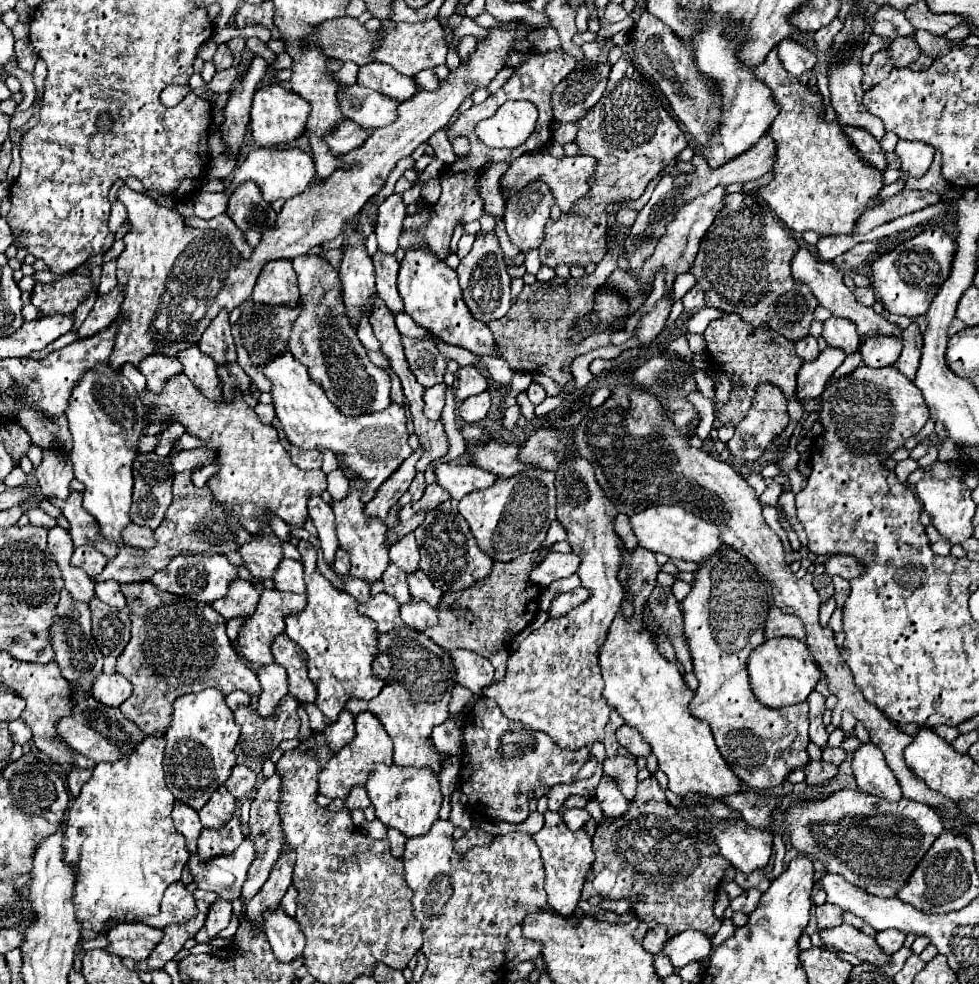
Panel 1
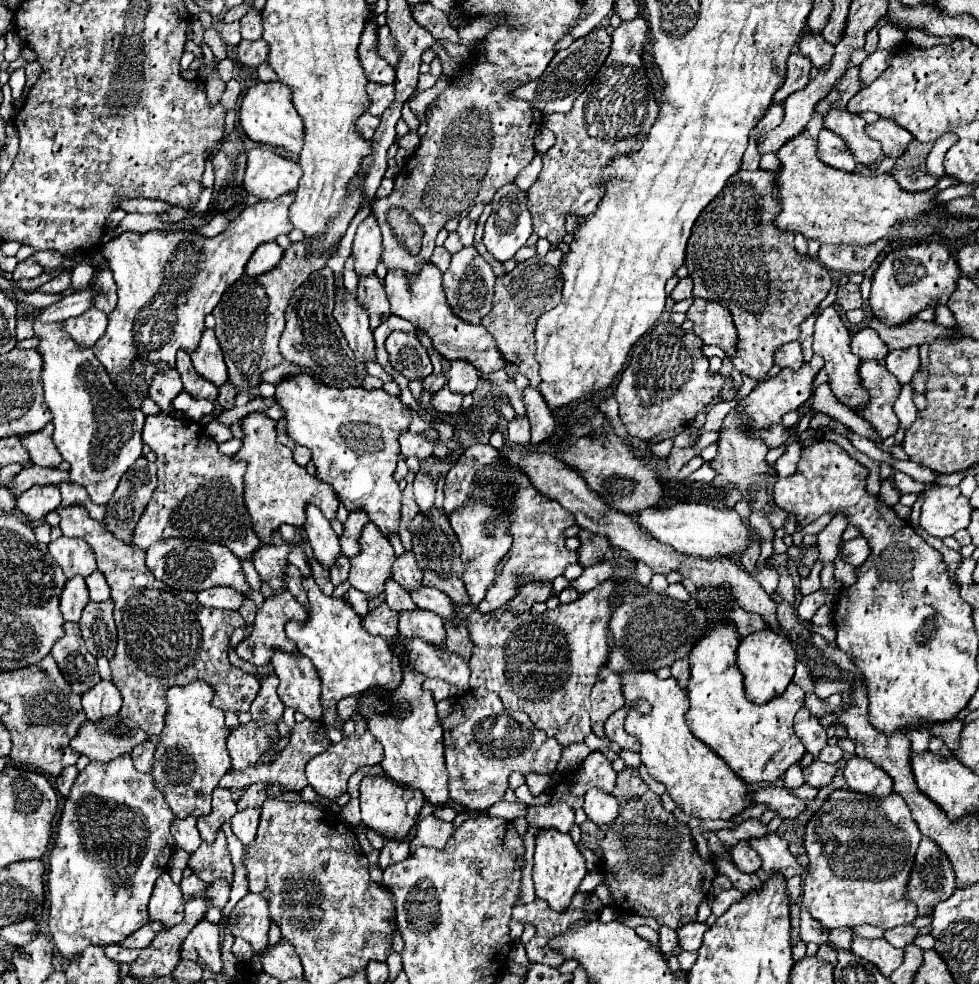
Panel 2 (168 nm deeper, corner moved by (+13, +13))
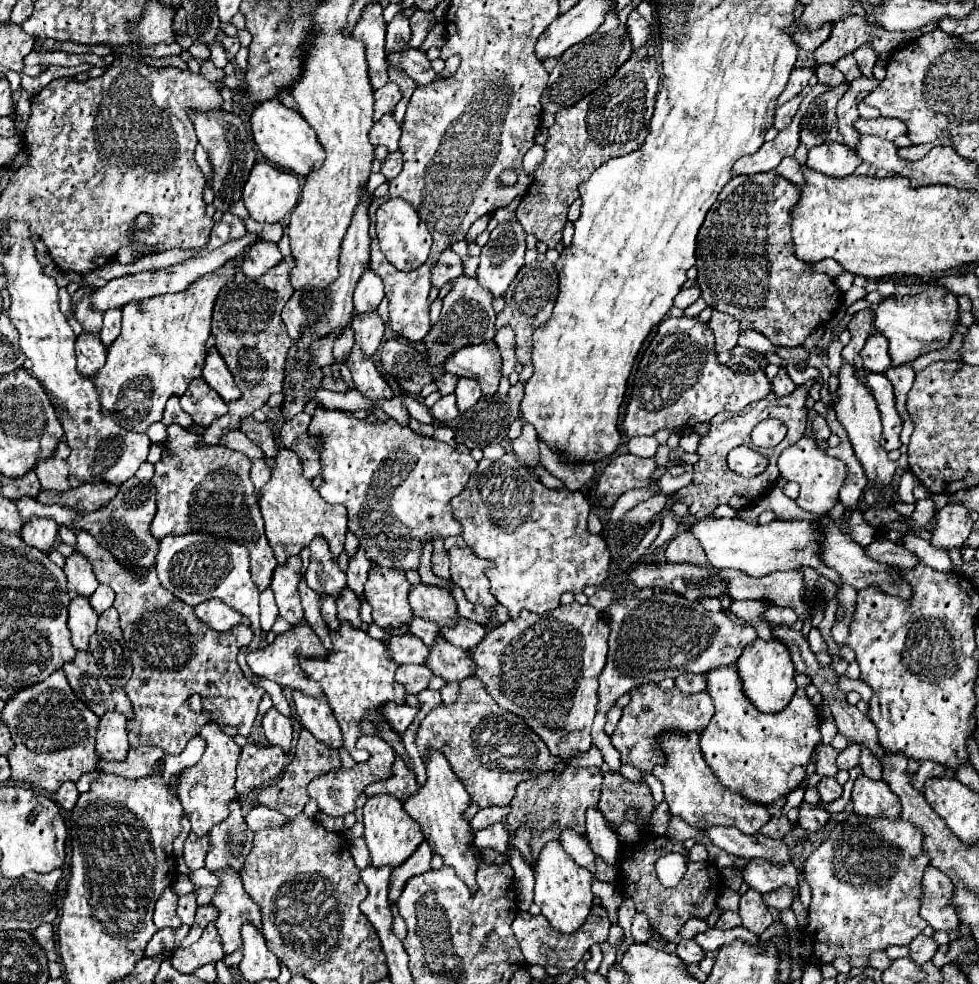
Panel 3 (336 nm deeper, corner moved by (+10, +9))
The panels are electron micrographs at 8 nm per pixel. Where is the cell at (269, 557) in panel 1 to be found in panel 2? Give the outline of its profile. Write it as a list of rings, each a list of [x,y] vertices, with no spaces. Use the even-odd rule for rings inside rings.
[[[273,532],[273,542],[261,544],[251,556],[251,562],[255,564],[261,580],[265,580],[271,588],[285,588],[283,568],[287,564],[287,554],[289,544],[277,532]]]

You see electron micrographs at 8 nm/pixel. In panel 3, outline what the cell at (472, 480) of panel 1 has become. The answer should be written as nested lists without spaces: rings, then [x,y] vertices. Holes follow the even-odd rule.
[[[506,452],[500,460],[482,458],[478,468],[468,480],[468,488],[456,498],[452,498],[452,508],[456,520],[464,528],[466,546],[478,556],[492,562],[492,568],[486,570],[490,580],[490,592],[508,608],[512,620],[520,616],[522,610],[530,612],[550,612],[560,604],[564,592],[582,592],[586,586],[600,586],[606,582],[610,572],[610,550],[602,534],[590,534],[587,528],[590,506],[582,492],[550,490],[538,476],[522,466],[514,452]]]

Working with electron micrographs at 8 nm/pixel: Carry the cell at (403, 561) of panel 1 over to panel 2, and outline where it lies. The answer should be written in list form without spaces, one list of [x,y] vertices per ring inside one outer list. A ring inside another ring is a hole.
[[[405,550],[401,556],[395,558],[393,562],[393,578],[405,588],[417,588],[421,584],[421,570],[415,564],[415,558],[409,550]]]

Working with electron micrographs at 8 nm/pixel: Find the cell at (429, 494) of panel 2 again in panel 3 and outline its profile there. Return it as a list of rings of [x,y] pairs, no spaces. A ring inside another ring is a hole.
[[[436,538],[433,541],[432,552],[432,572],[444,580],[450,578],[450,558],[448,558],[448,552],[444,550],[444,540],[442,538]]]

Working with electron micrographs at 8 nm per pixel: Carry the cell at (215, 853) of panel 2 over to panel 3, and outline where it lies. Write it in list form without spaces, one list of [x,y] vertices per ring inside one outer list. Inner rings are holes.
[[[226,868],[226,872],[220,872],[218,878],[220,886],[214,896],[218,918],[214,924],[218,928],[222,948],[228,956],[242,948],[242,934],[240,934],[242,926],[252,924],[258,930],[262,930],[262,918],[260,918],[260,908],[244,892],[238,872]]]

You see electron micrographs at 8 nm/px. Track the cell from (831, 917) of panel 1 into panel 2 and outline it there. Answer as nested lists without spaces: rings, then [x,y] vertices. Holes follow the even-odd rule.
[[[839,788],[829,794],[823,806],[813,814],[805,826],[805,852],[809,854],[809,872],[803,880],[801,900],[803,908],[821,922],[825,930],[839,926],[873,924],[879,928],[893,928],[909,924],[917,916],[915,904],[905,898],[907,878],[915,860],[915,850],[919,846],[921,832],[911,818],[907,802],[891,792],[885,798],[867,796],[853,792],[849,788]]]

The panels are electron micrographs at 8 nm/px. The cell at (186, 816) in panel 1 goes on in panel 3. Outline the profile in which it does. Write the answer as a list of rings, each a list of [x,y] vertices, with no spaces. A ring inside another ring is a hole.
[[[190,834],[184,844],[184,860],[190,870],[198,870],[204,866],[204,856],[208,852],[208,836],[198,838],[196,834]]]

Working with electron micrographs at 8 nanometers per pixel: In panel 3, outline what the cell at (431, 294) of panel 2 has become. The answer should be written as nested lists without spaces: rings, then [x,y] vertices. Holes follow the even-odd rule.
[[[494,342],[478,344],[476,348],[462,348],[448,358],[444,370],[456,376],[472,378],[480,384],[484,396],[498,392],[498,380],[502,376],[502,360]]]

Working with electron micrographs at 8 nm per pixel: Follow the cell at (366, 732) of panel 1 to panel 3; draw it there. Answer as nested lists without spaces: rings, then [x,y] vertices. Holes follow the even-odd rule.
[[[362,736],[358,740],[358,746],[364,746],[364,748],[370,750],[370,760],[368,762],[356,764],[350,770],[340,768],[340,772],[330,772],[328,776],[320,776],[320,778],[316,778],[316,780],[312,780],[308,784],[308,796],[316,800],[320,812],[324,812],[324,814],[328,814],[332,818],[346,816],[346,814],[354,812],[356,810],[356,798],[366,790],[366,786],[392,776],[392,764],[394,764],[396,752],[384,740],[380,740],[376,736]]]

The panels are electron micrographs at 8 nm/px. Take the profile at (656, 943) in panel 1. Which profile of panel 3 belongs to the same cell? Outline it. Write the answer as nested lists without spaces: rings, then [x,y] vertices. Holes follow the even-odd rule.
[[[680,940],[678,948],[676,948],[676,956],[682,958],[684,964],[700,964],[704,960],[704,950],[700,948],[700,944],[696,940]]]

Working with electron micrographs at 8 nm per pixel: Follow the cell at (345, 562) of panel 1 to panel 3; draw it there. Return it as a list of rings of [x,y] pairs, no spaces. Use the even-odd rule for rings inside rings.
[[[344,588],[340,600],[336,600],[338,604],[338,618],[342,622],[348,622],[352,628],[360,628],[362,626],[362,618],[360,618],[360,600],[352,594],[350,588]]]

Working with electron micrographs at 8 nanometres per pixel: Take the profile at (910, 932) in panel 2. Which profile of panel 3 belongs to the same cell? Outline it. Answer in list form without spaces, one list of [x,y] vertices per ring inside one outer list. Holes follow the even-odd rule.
[[[920,934],[916,940],[912,940],[910,944],[910,958],[918,964],[918,966],[924,966],[926,962],[930,962],[934,958],[938,950],[938,944],[934,942],[934,938],[930,936],[924,936]]]

